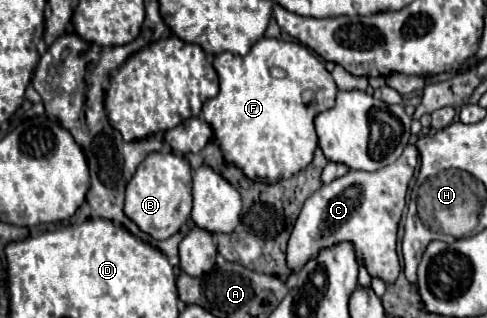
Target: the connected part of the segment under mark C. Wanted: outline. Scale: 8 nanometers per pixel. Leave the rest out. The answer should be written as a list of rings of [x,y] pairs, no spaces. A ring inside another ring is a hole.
[[[408,145],[400,159],[376,173],[348,171],[344,177],[322,185],[310,195],[294,223],[288,239],[286,263],[292,273],[304,269],[304,265],[318,257],[320,251],[330,249],[338,243],[352,243],[358,265],[366,267],[370,277],[378,277],[384,283],[394,283],[400,275],[400,261],[396,253],[398,223],[406,203],[408,183],[418,165],[418,149]]]

